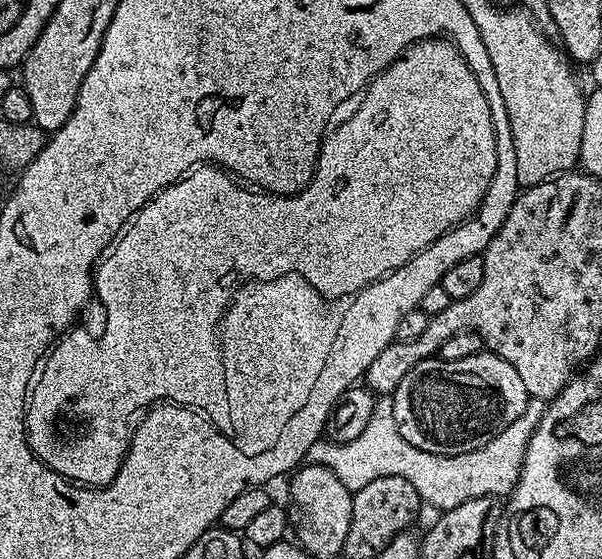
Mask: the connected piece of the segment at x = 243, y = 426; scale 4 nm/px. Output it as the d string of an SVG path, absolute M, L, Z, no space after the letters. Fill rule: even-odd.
M443 36L421 38L413 46L407 46L400 57L368 83L359 102L360 107L337 130L332 128L327 131L320 144L316 170L308 185L299 194L277 196L257 192L241 184L231 173L215 165L204 164L193 169L187 176L179 178L173 186L161 190L128 223L123 233L115 239L111 249L96 263L94 271L94 294L97 299L100 297L100 302L104 305L104 331L101 332L100 339L91 338L86 331L80 330L81 328L69 330L49 349L30 390L24 428L28 431L30 448L51 470L67 478L69 482L81 486L109 486L118 468L124 463L124 455L128 453L130 427L134 422L132 414L139 415L145 408L163 402L186 406L203 414L242 452L266 452L274 444L274 440L282 436L282 428L290 424L290 416L298 412L302 401L302 354L292 354L294 339L288 338L288 334L292 334L292 318L284 318L284 314L288 314L288 306L276 306L276 302L268 302L268 290L264 290L264 286L268 286L268 278L272 278L272 286L276 286L276 278L280 278L283 270L304 270L304 274L308 274L308 278L312 278L312 282L316 282L316 286L320 286L320 290L327 294L341 294L344 290L359 292L373 282L389 277L418 252L434 244L438 236L459 226L476 213L496 171L496 133L492 127L490 104L474 72L470 72L470 64L466 64L463 52L451 40ZM279 350L280 362L284 366L272 366L272 354Z

